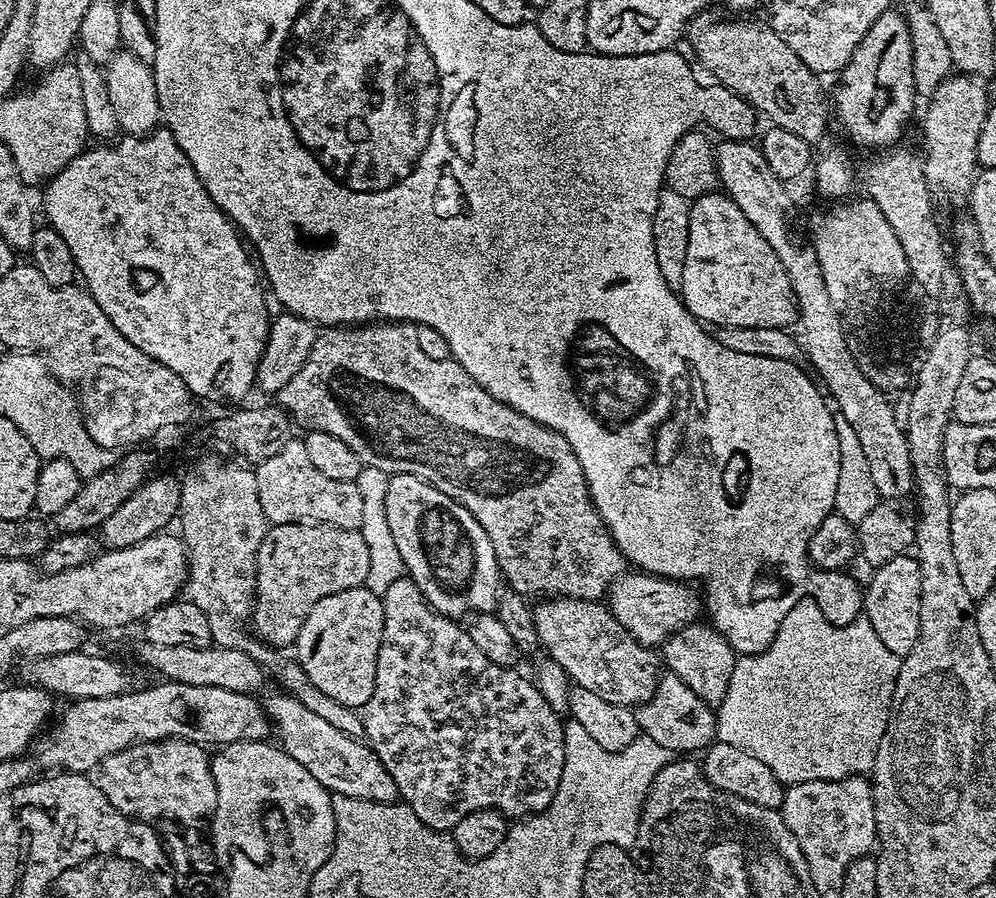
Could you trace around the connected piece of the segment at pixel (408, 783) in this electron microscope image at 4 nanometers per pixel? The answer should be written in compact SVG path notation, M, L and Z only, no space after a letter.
M401 578L392 582L390 588L382 595L382 599L384 625L374 674L374 694L370 694L370 698L364 703L362 719L367 743L376 751L378 758L384 763L390 776L394 778L399 795L412 807L412 812L418 814L423 824L430 826L435 832L445 834L451 833L456 824L462 822L462 818L466 818L466 814L474 814L478 810L494 808L509 818L527 818L536 815L537 812L544 812L550 806L558 790L558 782L562 778L564 724L561 713L555 712L550 702L542 698L542 694L529 677L527 680L526 677L519 676L515 667L503 668L490 662L490 658L486 658L486 654L482 654L482 650L474 646L474 638L470 638L467 627L461 626L449 616L442 615L441 612L435 612L424 601L424 595L410 578Z

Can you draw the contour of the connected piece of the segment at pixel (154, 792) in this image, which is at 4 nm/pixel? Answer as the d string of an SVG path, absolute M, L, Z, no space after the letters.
M146 740L143 744L132 744L103 760L98 769L98 783L110 806L119 812L136 812L142 819L148 816L196 819L207 813L208 808L212 808L212 800L216 800L216 796L212 796L212 784L216 781L214 767L209 753L204 752L207 752L205 745L189 740Z

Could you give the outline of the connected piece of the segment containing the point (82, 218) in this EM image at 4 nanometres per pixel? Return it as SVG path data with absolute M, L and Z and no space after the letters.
M157 127L155 132L149 132L147 136L129 136L121 135L115 142L109 143L107 146L96 146L100 148L85 147L84 151L74 157L69 164L56 173L51 180L43 185L44 188L44 208L42 204L42 216L46 219L47 227L58 230L58 234L62 234L62 238L66 238L66 246L70 246L70 254L74 254L74 262L76 263L76 271L82 277L83 283L86 285L87 291L98 302L98 306L102 306L102 310L106 314L106 318L110 318L110 322L114 322L117 330L123 334L130 342L134 342L134 346L138 346L138 350L142 350L150 358L154 358L158 362L162 362L162 366L166 366L170 370L174 370L174 374L178 374L178 378L182 378L182 382L188 389L192 391L193 397L204 400L240 400L248 391L253 390L256 384L256 371L258 370L259 359L262 358L264 344L267 342L270 313L268 314L268 304L264 301L265 289L262 287L262 276L258 271L257 265L254 263L253 257L250 255L249 249L246 247L245 241L242 239L241 233L235 224L229 220L227 214L219 208L214 202L214 198L210 198L210 194L204 189L203 182L198 178L198 174L194 170L194 166L190 162L190 158L186 158L186 154L182 150L182 146L178 146L178 142L174 138L174 134L169 132L167 127Z

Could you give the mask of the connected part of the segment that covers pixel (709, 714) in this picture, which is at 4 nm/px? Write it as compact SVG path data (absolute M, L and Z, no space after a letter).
M665 671L656 681L656 689L644 704L635 705L636 725L643 735L674 754L703 753L716 740L716 713L713 705L702 702L682 678Z

